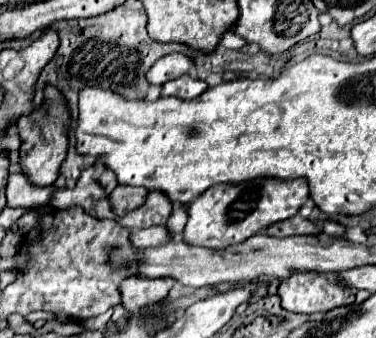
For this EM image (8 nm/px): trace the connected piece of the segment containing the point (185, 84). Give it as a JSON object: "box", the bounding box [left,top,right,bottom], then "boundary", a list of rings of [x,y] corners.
{"box":[161,74,207,100],"boundary":[[[183,74],[183,76],[163,84],[161,96],[175,96],[175,98],[181,98],[181,100],[193,100],[199,94],[203,94],[205,90],[207,90],[207,84],[203,80],[191,78],[189,74]]]}

